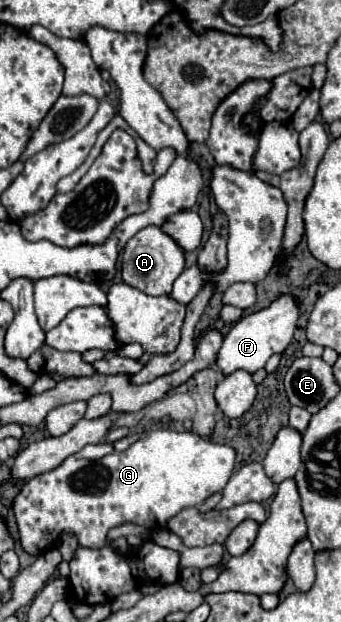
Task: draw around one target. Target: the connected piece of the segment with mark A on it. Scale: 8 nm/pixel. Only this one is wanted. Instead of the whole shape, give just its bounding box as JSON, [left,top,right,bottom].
[122,226,184,296]

